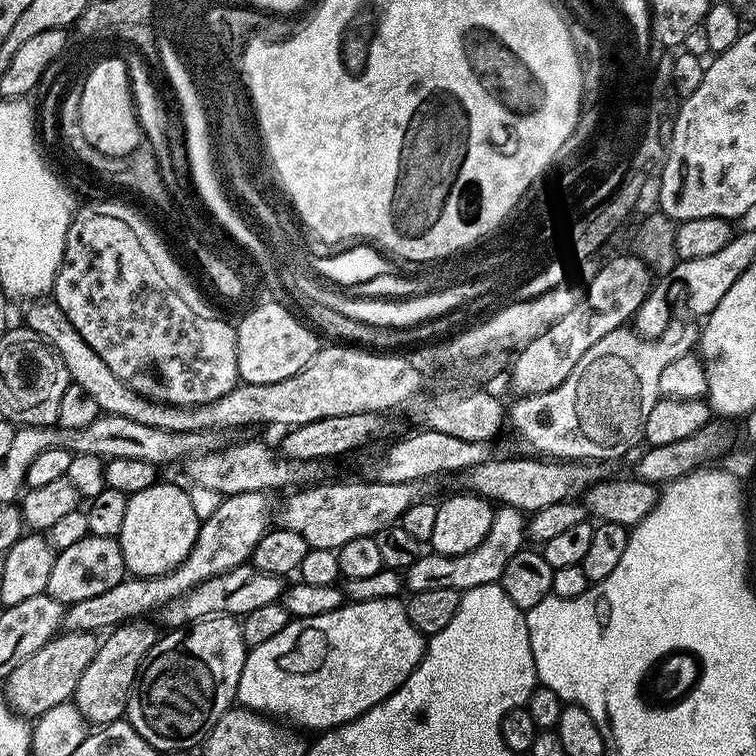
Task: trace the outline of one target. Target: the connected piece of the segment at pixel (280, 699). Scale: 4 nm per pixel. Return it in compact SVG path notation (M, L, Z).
M382 598L374 602L358 602L357 600L345 602L338 610L330 610L330 614L318 614L314 618L302 618L301 620L289 619L286 627L278 634L274 634L274 638L270 638L270 642L262 642L262 646L251 649L242 666L242 678L238 678L236 700L252 712L263 712L269 717L280 722L287 722L297 729L309 728L312 732L326 731L325 733L327 733L329 730L341 728L343 724L349 724L354 718L358 718L366 710L378 706L378 702L382 702L390 694L394 694L394 690L398 690L398 686L402 686L402 682L406 682L406 678L410 678L410 674L422 662L425 647L426 637L414 626L414 622L410 622L408 609L403 599Z

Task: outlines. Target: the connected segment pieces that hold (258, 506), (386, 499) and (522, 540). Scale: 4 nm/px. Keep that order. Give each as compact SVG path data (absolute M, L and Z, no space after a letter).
M262 492L226 496L221 499L218 510L210 514L200 525L200 533L190 550L190 554L174 570L161 576L138 576L110 586L103 594L86 598L86 602L74 602L64 610L63 631L103 633L125 622L142 618L146 612L163 609L165 604L186 594L202 582L218 574L226 574L238 566L249 563L254 546L269 531L268 524L269 497Z
M375 478L350 480L342 484L320 483L305 487L303 490L293 491L289 495L293 496L280 508L279 527L294 530L294 534L302 534L302 538L306 538L309 548L334 548L338 550L342 546L346 546L346 542L354 542L354 538L376 536L384 528L389 528L391 524L397 523L403 512L410 510L410 506L414 506L422 499L419 483L382 484Z
M497 507L493 511L490 533L486 534L482 542L462 555L438 555L433 552L423 553L405 571L405 587L411 592L422 590L454 589L464 592L464 584L486 586L495 584L506 568L506 562L514 558L516 552L521 551L526 544L526 516L518 509Z

